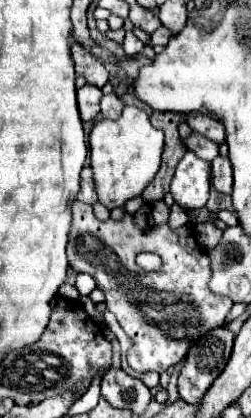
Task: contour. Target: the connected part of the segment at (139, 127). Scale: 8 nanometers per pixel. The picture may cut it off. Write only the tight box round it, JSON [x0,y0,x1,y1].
[89,105,163,207]

